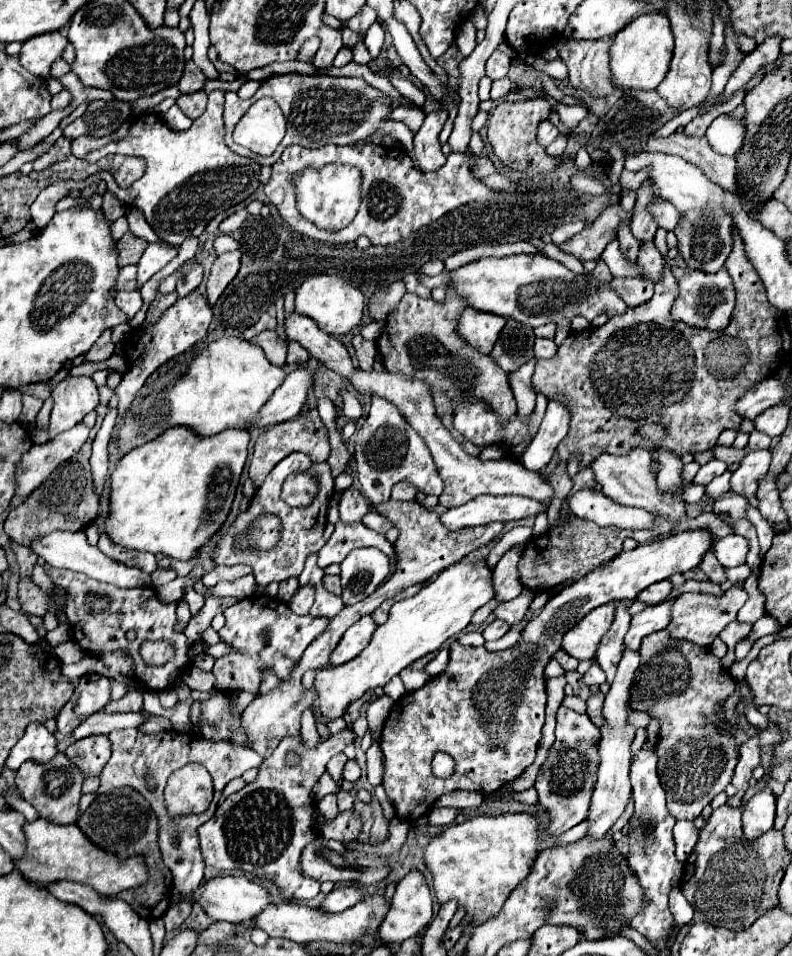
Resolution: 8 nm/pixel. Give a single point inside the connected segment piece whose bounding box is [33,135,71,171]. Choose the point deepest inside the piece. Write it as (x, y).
(60, 150)

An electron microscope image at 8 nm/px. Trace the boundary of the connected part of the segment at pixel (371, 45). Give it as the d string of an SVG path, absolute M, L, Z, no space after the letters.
M375 23L368 29L364 38L364 44L373 59L379 57L385 42L385 30L383 26Z

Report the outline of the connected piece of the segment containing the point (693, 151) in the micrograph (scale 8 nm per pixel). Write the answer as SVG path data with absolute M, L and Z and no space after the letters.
M673 133L665 139L651 139L645 145L635 145L629 147L625 151L661 151L661 153L669 153L669 155L679 155L685 161L697 165L703 173L707 173L707 177L719 185L723 185L723 189L741 195L741 187L737 183L737 173L735 173L735 159L733 157L725 157L715 153L707 139L701 137L685 137L683 133Z

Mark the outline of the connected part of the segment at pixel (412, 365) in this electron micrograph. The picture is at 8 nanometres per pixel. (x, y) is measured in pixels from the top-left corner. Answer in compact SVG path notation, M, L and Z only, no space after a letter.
M453 287L445 289L445 301L435 303L433 299L421 299L419 295L405 293L401 303L389 313L387 325L377 339L379 353L383 355L385 369L391 373L403 373L415 377L429 385L433 395L433 405L437 409L437 417L445 425L445 429L463 445L469 455L479 455L473 443L465 441L451 423L451 399L461 401L477 401L485 399L499 413L501 421L509 421L517 413L517 403L507 383L507 373L491 361L489 355L479 353L473 345L463 341L457 333L457 323L461 313L467 309L467 299L459 297Z

